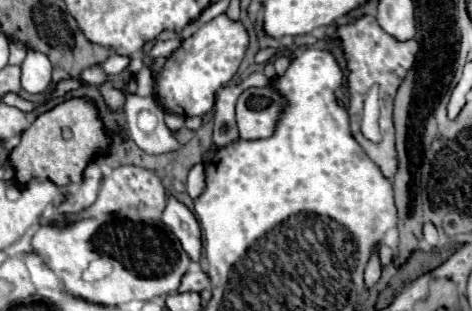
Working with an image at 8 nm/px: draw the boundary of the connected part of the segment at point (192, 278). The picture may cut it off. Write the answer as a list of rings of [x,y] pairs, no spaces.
[[[187,271],[179,285],[179,291],[197,291],[199,293],[203,289],[209,289],[209,279],[203,271]]]

